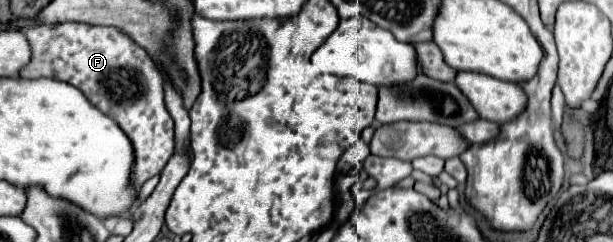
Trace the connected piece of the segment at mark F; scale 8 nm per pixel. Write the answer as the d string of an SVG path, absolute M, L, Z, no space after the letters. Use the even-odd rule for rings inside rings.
M85 23L29 27L25 35L33 47L33 57L21 75L25 79L49 77L77 87L129 135L135 149L135 183L143 185L153 175L159 175L175 151L175 123L165 107L165 79L147 51L115 27Z

